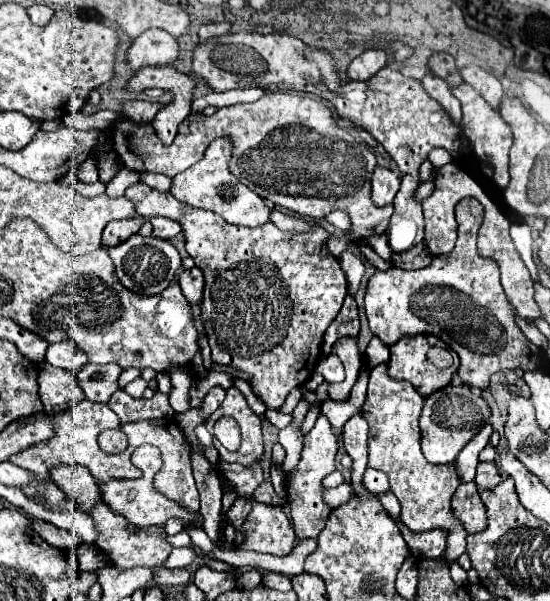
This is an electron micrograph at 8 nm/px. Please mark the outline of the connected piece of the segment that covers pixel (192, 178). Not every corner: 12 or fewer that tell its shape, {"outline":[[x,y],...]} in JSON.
{"outline":[[212,141],[170,193],[232,225],[264,225],[270,207],[228,171],[232,145]]}

